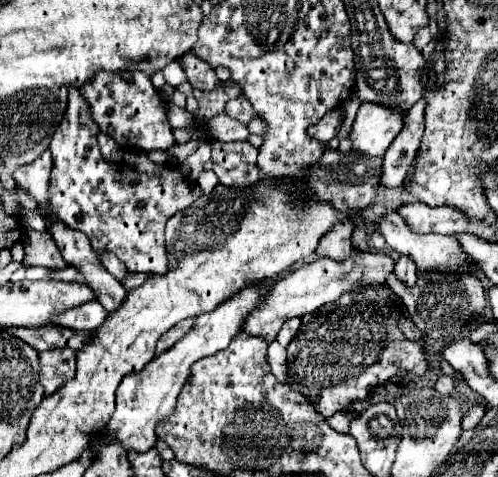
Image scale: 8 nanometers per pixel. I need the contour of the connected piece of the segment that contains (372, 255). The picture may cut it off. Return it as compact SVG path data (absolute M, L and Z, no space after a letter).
M352 250L350 258L344 262L332 262L330 258L318 258L312 264L306 264L284 278L280 278L264 298L260 298L258 306L248 314L244 322L244 332L262 336L266 342L276 340L278 330L288 318L294 316L304 316L308 312L314 312L326 304L336 302L343 293L350 292L358 284L372 284L372 282L386 282L386 276L394 270L394 260L388 254L382 252L362 252L362 250Z

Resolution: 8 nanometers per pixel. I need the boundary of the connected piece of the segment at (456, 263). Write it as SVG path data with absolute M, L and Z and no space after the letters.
M390 212L384 218L378 220L378 230L384 234L388 246L392 250L396 250L398 254L406 254L414 260L418 272L430 272L430 270L450 270L450 272L468 272L474 274L472 270L480 272L480 266L476 262L470 262L470 258L466 258L464 250L458 246L458 240L454 240L452 236L438 236L438 234L418 234L414 230L410 230L410 226L406 226L406 220L398 214L398 212Z

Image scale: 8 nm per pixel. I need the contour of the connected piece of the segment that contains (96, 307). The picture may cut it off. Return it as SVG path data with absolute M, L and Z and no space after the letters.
M84 302L74 310L66 310L66 314L58 314L52 324L70 328L70 330L94 330L106 320L106 310L100 302Z

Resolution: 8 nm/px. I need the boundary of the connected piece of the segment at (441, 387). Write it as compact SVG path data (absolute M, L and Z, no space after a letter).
M438 376L434 382L434 390L440 392L442 396L452 396L454 394L454 384L450 376Z

